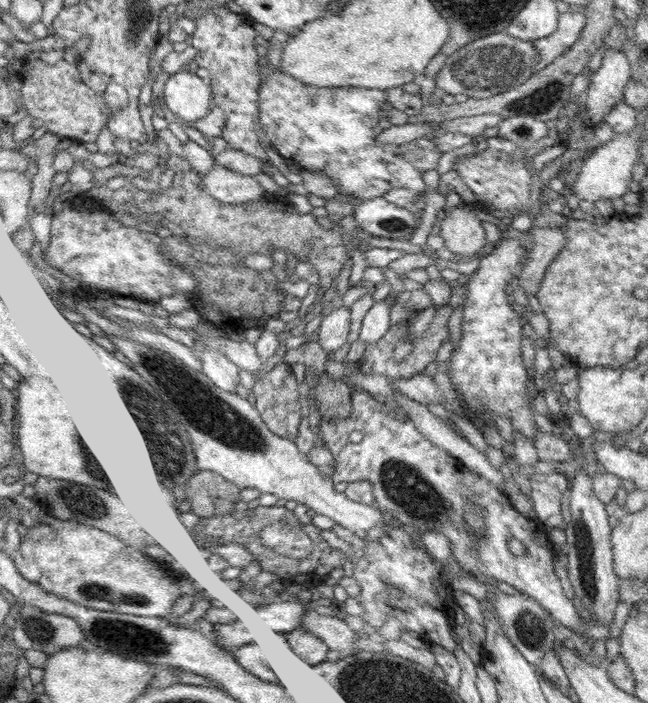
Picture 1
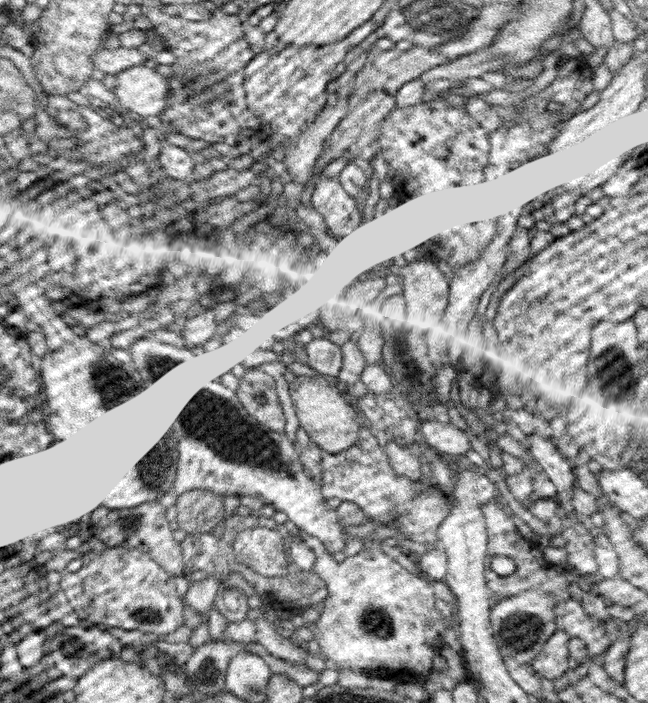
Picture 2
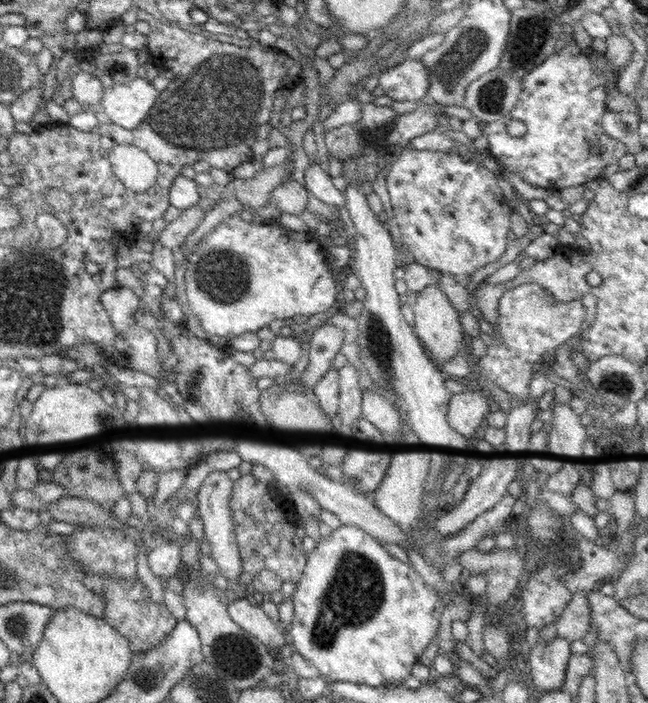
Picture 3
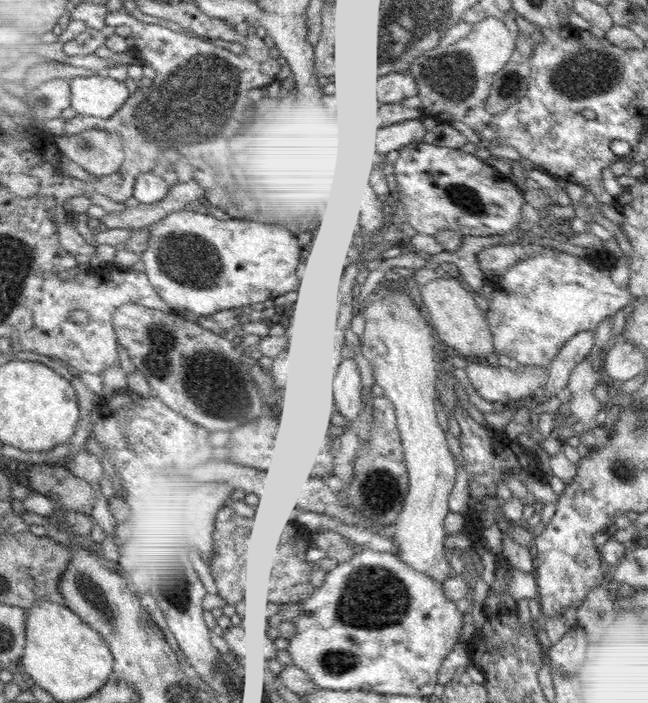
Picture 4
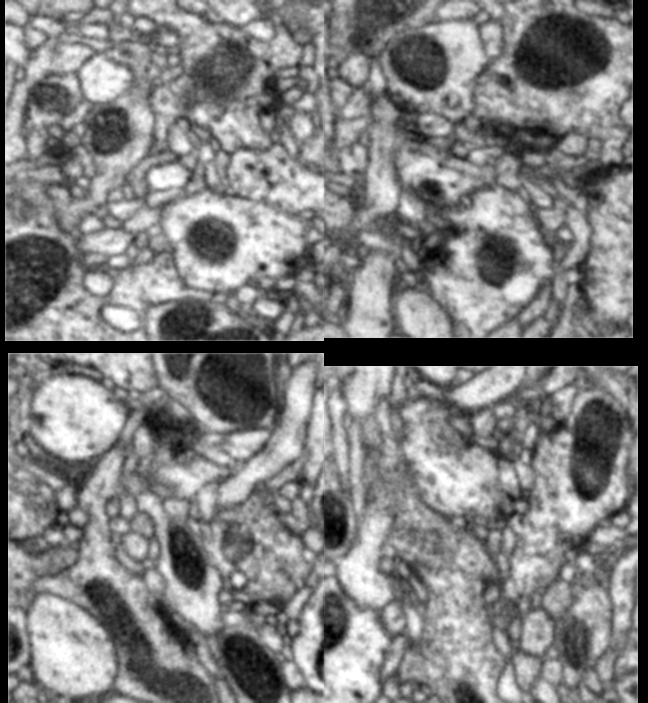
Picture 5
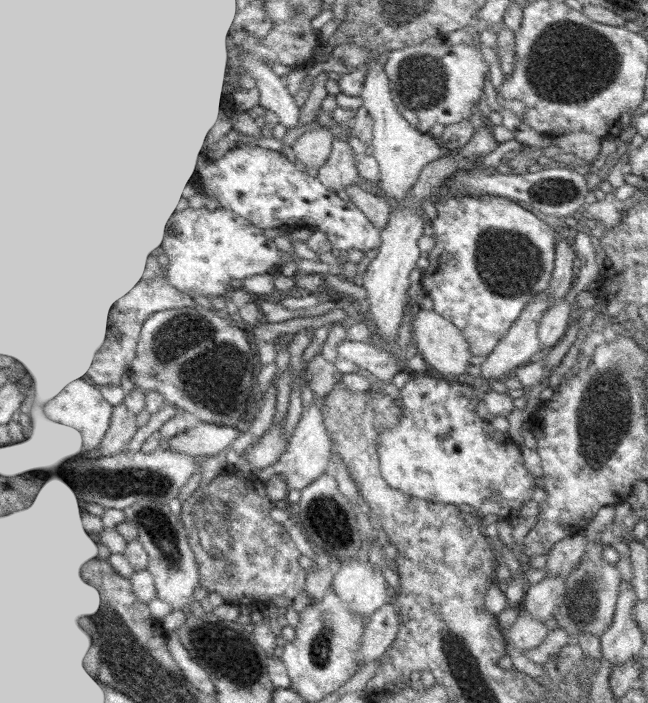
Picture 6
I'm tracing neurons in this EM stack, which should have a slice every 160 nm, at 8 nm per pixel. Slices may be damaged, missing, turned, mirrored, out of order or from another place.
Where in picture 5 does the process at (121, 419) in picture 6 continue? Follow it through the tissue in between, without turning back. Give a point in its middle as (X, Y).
(156, 662)

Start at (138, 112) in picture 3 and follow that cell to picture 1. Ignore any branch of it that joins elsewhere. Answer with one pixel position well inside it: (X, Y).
(187, 96)

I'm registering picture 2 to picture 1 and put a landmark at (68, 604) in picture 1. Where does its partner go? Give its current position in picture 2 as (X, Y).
(115, 626)

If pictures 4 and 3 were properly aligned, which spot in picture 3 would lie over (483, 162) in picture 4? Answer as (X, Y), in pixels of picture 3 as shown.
(472, 171)

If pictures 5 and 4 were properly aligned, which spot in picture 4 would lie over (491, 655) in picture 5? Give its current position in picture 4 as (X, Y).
(526, 644)

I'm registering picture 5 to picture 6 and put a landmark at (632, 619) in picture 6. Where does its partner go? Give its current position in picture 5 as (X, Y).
(621, 633)

